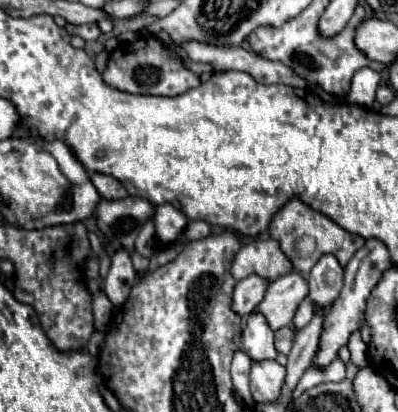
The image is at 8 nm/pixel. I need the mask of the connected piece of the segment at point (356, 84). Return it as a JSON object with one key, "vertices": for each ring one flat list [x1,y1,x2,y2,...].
{"vertices":[[368,67,356,71,356,75,352,77,352,87,350,87,350,93,346,95,346,101,360,107,372,107,376,99,378,83,380,83,380,73]]}

